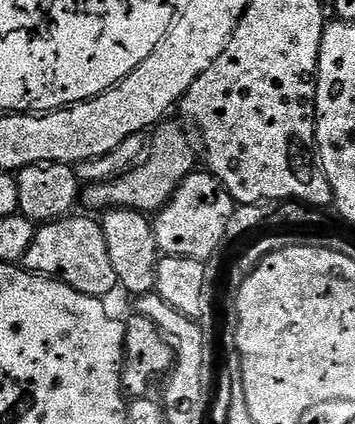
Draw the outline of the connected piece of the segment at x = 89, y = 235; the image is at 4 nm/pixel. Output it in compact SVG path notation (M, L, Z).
M69 216L57 222L43 223L37 229L34 240L22 260L24 269L32 274L41 274L44 278L52 278L64 282L82 294L91 298L103 299L118 283L113 265L110 264L109 252L104 239L104 229L95 217L76 218Z

